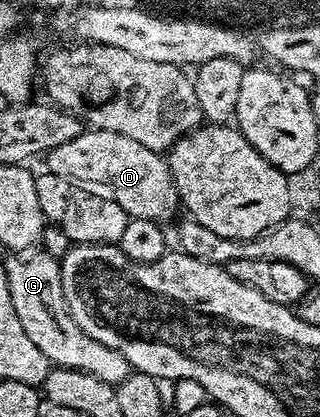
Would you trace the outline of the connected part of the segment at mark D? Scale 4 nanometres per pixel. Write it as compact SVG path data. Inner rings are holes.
M82 130L75 141L48 152L48 159L48 174L64 175L79 189L87 189L87 193L115 200L134 219L150 219L165 225L179 211L177 187L168 162L158 152L143 149L143 145L119 133Z

